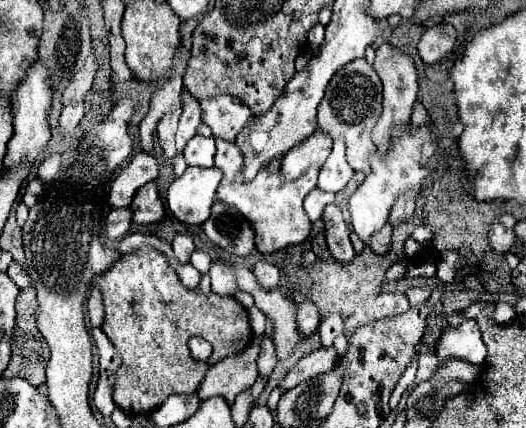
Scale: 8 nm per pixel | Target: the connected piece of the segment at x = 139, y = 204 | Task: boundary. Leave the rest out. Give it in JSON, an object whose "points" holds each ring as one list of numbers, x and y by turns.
{"points":[[142,185,138,193,134,193,134,201,130,203,132,209,132,221,136,225,146,225,146,223,156,223,164,217,164,205,158,197,156,185]]}

